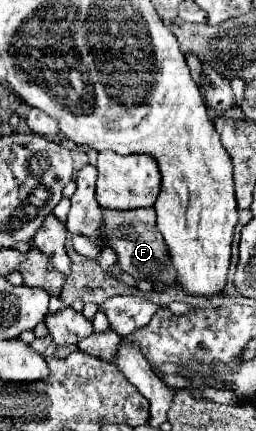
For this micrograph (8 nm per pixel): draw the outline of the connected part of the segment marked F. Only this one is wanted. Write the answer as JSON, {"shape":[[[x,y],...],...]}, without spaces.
{"shape":[[[136,208],[136,210],[104,210],[104,224],[102,224],[102,242],[104,246],[112,248],[118,256],[118,264],[124,272],[134,276],[136,280],[148,280],[148,282],[162,282],[162,284],[174,284],[174,270],[166,266],[168,254],[166,244],[156,228],[156,212],[154,208]]]}

